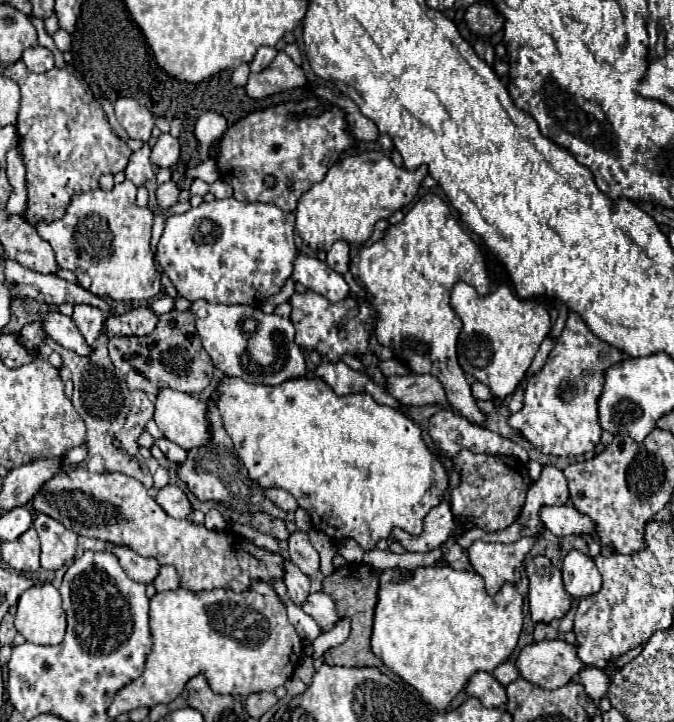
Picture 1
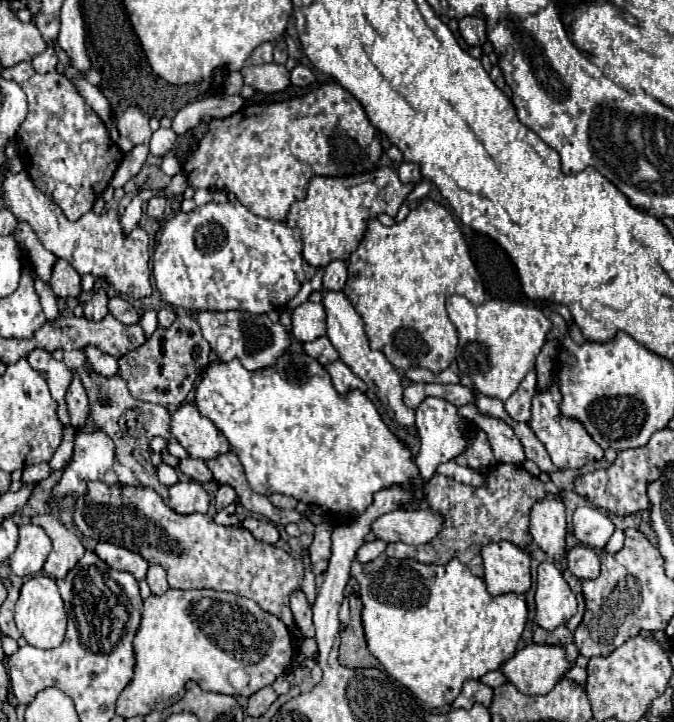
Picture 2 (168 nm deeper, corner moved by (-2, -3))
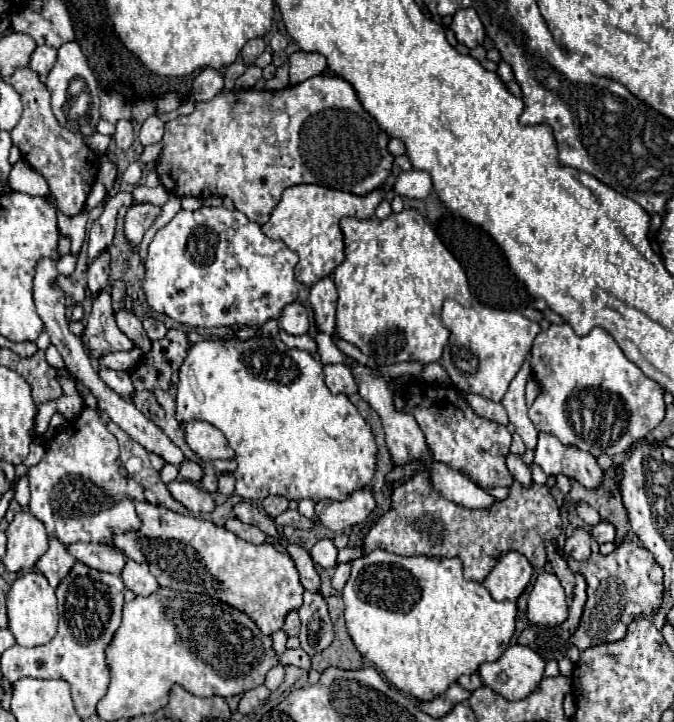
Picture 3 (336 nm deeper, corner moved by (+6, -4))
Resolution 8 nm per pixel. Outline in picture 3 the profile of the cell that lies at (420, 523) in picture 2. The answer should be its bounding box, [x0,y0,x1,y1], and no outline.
[316,489,374,533]

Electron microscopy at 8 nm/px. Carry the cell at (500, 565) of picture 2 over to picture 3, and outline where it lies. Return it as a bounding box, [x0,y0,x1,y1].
[484,551,532,601]

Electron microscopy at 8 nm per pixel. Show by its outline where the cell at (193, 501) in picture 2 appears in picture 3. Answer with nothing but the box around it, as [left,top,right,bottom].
[168,479,216,515]

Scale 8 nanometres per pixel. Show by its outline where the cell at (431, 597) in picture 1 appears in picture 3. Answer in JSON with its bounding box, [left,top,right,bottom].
[342,549,516,701]

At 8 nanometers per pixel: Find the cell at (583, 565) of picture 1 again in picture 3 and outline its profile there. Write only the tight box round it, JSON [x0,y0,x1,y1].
[564,529,590,561]

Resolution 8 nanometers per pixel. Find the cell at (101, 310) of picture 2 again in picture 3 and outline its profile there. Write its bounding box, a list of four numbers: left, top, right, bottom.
[88,251,110,301]

